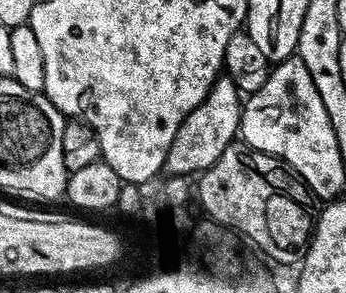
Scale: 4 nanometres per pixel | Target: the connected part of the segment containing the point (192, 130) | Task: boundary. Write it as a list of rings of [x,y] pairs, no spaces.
[[[227,76],[220,77],[210,83],[203,102],[190,107],[181,124],[177,128],[177,136],[173,136],[173,144],[169,144],[169,152],[163,161],[163,170],[168,175],[198,175],[200,172],[221,160],[221,154],[231,142],[236,141],[239,131],[241,93]]]

